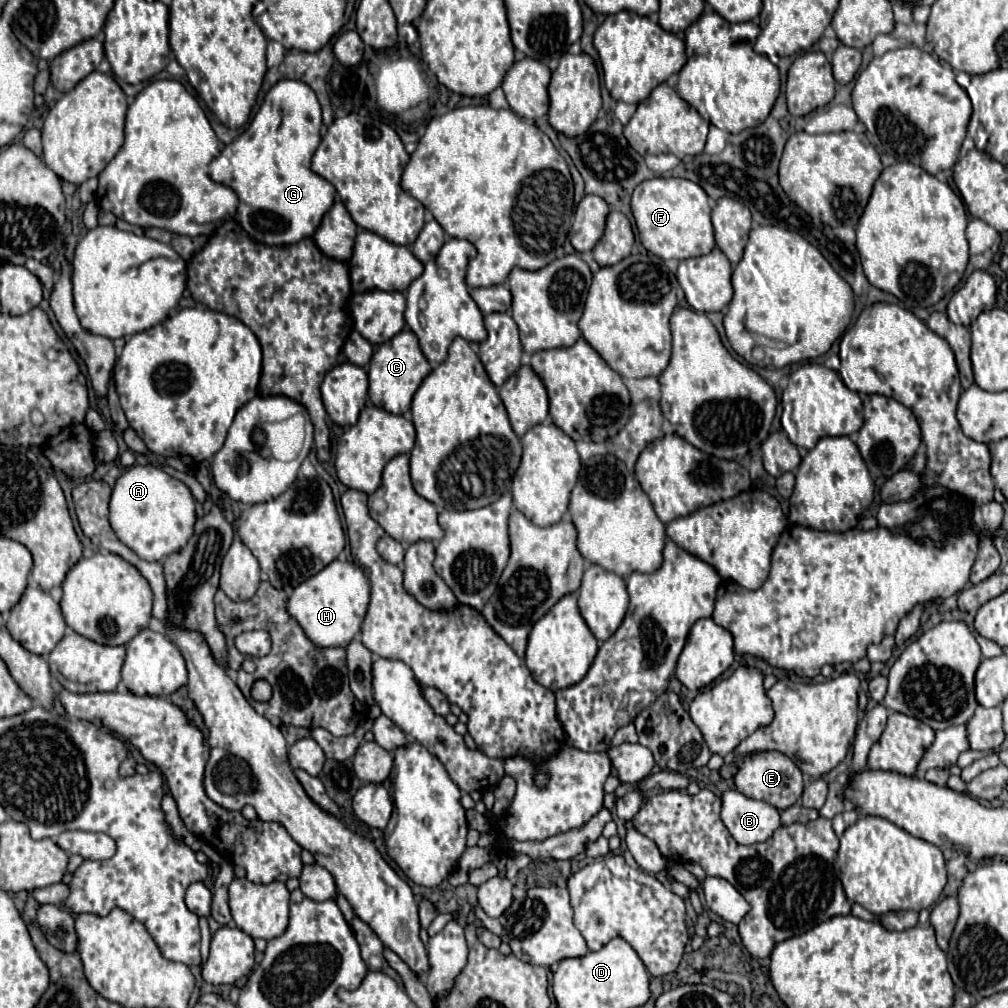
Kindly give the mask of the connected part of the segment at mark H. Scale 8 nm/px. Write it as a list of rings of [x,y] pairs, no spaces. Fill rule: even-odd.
[[[335,559],[323,571],[295,587],[287,611],[299,621],[305,635],[317,647],[347,647],[347,643],[361,631],[369,605],[369,591],[371,587],[361,567]]]

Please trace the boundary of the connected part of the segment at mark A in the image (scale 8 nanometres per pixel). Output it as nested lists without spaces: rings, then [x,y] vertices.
[[[131,465],[115,481],[109,499],[109,523],[117,537],[145,561],[179,553],[193,535],[197,515],[189,487],[153,465]]]

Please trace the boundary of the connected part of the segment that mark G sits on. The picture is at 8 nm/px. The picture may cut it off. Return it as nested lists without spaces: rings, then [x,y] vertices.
[[[283,79],[269,89],[263,105],[253,117],[251,125],[239,135],[233,143],[229,143],[219,157],[215,157],[209,165],[209,177],[221,185],[233,187],[239,197],[237,221],[239,225],[255,239],[257,243],[275,245],[291,245],[299,239],[313,237],[323,215],[331,209],[335,199],[335,187],[311,171],[311,157],[321,141],[321,105],[313,93],[313,89],[303,81]]]

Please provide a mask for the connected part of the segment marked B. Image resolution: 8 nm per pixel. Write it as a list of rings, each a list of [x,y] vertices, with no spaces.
[[[737,789],[723,793],[721,819],[733,839],[741,845],[767,841],[781,827],[779,811],[773,805],[749,799]]]

